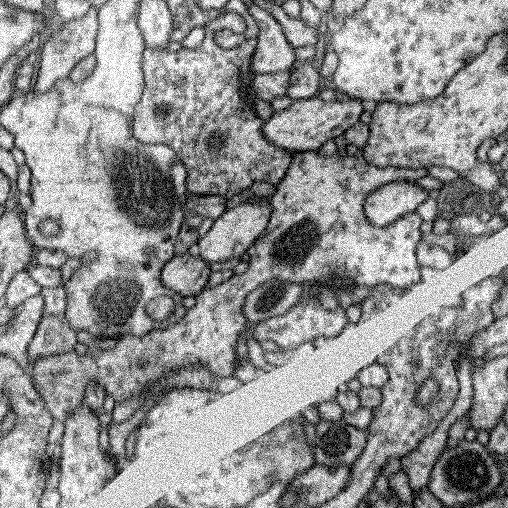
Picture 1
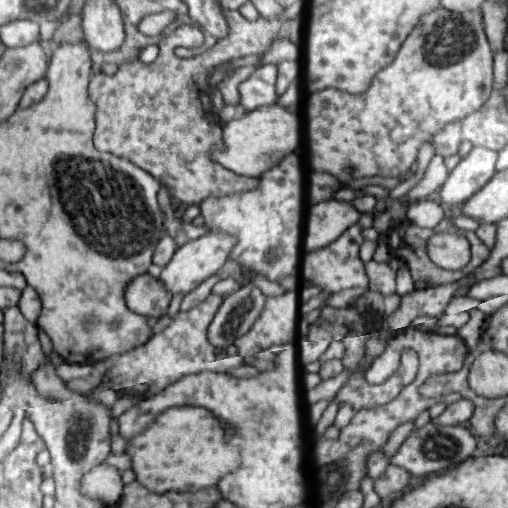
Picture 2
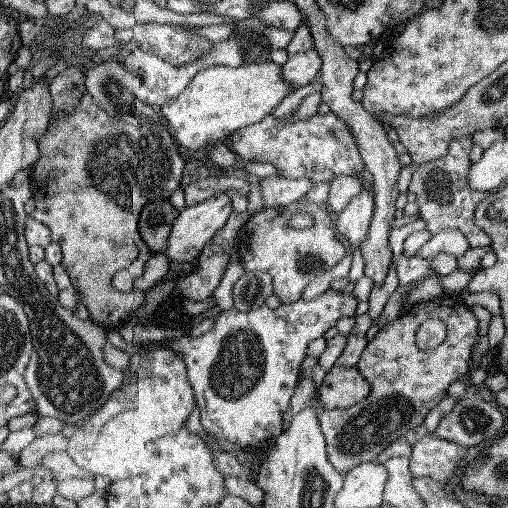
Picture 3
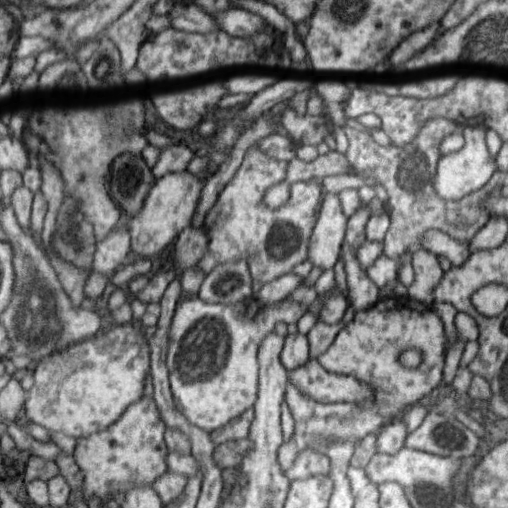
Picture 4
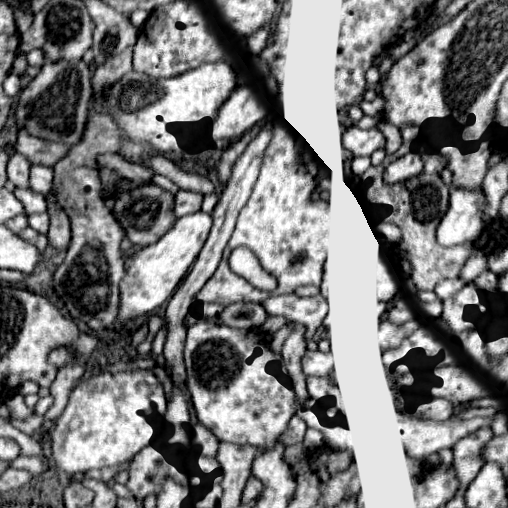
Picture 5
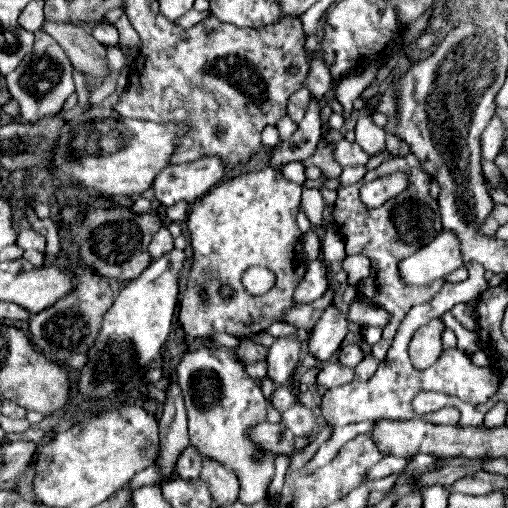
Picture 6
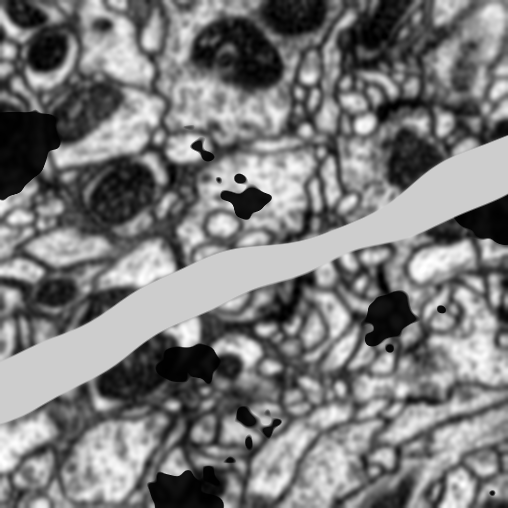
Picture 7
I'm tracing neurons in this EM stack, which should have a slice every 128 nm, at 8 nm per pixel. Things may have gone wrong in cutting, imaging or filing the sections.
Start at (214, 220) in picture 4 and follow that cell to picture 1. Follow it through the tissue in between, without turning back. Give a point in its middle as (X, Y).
(305, 323)

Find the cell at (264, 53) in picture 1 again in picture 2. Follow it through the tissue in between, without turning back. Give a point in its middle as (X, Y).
(203, 6)

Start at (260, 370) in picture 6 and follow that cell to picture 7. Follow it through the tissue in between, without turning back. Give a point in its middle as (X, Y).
(271, 367)

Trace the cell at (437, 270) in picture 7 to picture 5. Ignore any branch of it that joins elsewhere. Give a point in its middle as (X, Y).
(463, 220)

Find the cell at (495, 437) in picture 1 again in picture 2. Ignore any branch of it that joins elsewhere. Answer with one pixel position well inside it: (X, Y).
(458, 413)

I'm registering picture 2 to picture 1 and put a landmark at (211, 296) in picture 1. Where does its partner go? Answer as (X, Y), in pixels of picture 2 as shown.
(185, 318)

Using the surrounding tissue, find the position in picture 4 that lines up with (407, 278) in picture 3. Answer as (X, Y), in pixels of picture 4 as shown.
(379, 272)

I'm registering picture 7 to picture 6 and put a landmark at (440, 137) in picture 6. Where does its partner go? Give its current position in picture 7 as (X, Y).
(450, 95)

